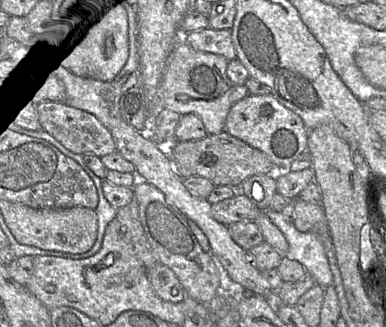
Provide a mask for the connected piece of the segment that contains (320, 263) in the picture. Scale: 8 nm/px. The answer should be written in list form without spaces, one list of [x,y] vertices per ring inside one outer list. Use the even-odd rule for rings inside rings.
[[[269,208],[262,211],[284,234],[289,244],[286,257],[301,263],[316,284],[323,288],[333,286],[333,274],[324,246],[317,234],[300,232],[294,223],[289,223],[283,218],[281,212],[276,212]]]

